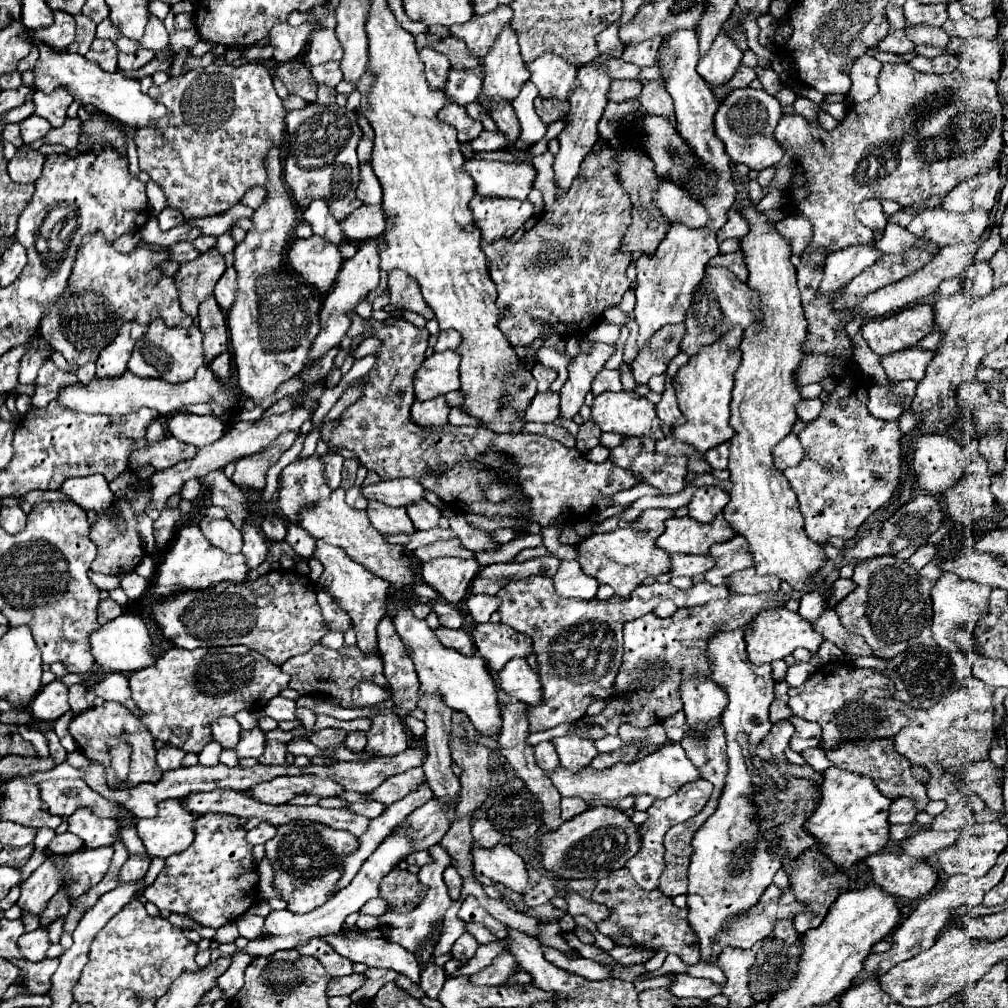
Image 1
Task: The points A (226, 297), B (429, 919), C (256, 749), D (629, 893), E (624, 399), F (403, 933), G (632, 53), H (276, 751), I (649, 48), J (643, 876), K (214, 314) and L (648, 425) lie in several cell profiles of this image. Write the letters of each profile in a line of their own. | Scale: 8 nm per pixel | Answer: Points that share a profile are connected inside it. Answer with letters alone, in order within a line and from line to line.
A
B F
C
D
E L
G I
H
J
K

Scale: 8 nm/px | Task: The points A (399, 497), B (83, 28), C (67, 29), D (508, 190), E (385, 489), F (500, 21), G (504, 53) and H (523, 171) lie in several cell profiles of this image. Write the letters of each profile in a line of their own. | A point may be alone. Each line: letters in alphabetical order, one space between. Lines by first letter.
A E
B
C
D H
F
G

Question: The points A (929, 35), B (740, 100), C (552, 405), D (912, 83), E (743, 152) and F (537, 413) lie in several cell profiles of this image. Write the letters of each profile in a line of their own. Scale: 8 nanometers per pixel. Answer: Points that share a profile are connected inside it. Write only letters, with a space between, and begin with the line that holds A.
A
B E
C F
D

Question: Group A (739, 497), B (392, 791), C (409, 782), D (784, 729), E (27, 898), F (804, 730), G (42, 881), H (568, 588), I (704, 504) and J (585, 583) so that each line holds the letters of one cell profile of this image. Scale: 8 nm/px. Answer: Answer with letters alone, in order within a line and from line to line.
A
B C
D
E G
F
H J
I

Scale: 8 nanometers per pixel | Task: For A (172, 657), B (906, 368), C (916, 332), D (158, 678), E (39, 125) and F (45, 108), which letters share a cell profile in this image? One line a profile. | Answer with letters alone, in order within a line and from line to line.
A D
B
C
E
F

